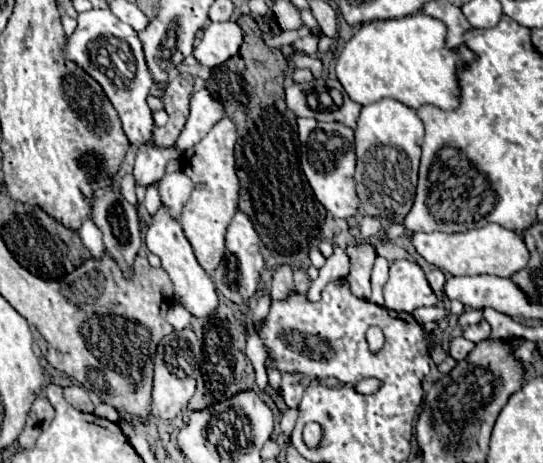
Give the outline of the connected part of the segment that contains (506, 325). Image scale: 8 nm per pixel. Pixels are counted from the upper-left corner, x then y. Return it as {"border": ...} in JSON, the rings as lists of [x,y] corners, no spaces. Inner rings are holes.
{"border":[[[485,308],[483,310],[485,320],[491,324],[491,338],[511,338],[513,328],[515,328],[515,320],[511,320],[507,314],[501,314],[493,308]]]}

